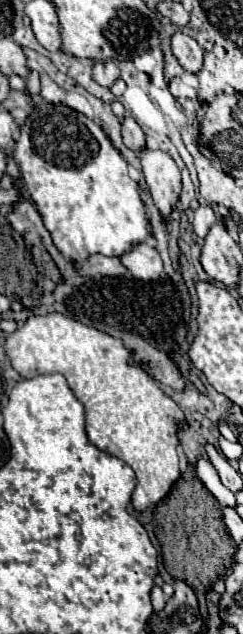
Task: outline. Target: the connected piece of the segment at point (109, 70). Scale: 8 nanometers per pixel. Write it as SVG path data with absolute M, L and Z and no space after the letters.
M102 60L94 64L94 80L102 86L112 86L120 78L120 68L112 60Z

